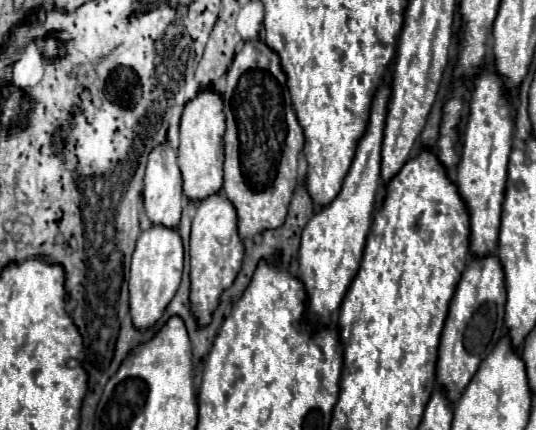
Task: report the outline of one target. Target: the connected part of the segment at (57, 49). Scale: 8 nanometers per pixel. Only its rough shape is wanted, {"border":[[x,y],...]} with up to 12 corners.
{"border":[[53,36],[39,40],[37,48],[47,58],[63,54]]}

